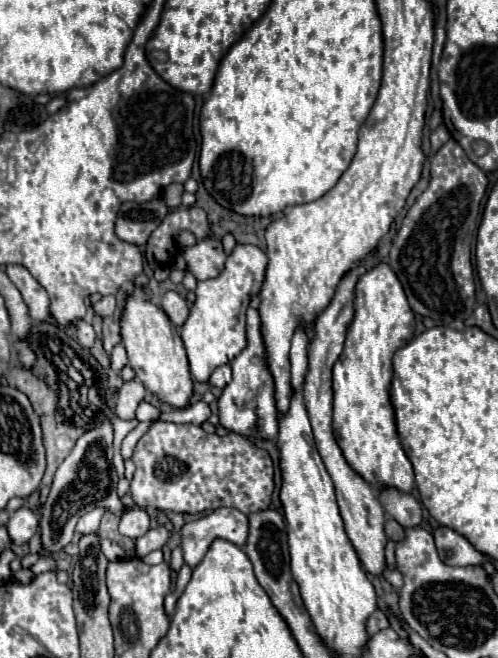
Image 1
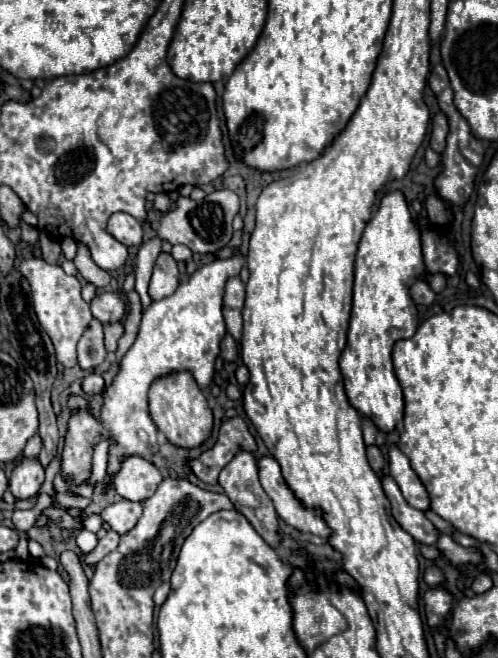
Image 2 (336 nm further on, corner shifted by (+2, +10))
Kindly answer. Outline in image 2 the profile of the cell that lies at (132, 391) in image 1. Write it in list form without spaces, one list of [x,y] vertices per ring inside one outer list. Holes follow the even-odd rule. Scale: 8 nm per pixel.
[[[110,322],[110,324],[104,324],[104,346],[106,350],[116,350],[116,342],[118,338],[124,334],[124,328],[120,322]]]

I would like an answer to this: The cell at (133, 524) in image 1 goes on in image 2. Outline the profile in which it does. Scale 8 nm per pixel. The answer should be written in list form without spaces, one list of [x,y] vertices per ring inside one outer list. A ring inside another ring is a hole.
[[[128,456],[122,462],[120,472],[114,476],[114,488],[126,500],[144,502],[154,494],[160,480],[162,474],[152,462],[142,456]]]

